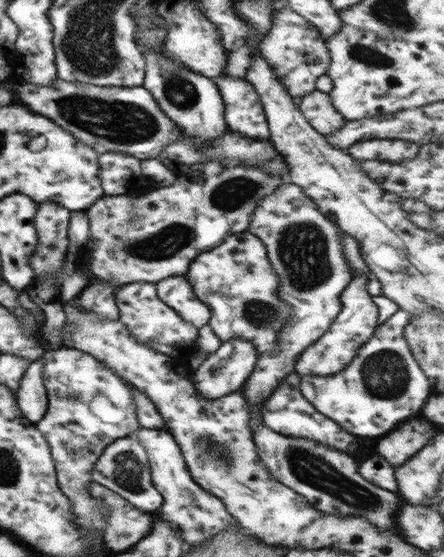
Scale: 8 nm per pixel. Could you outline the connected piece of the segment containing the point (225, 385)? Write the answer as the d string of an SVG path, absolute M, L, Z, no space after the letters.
M235 338L224 341L213 354L208 355L204 362L192 372L190 380L201 397L208 400L222 398L224 395L236 393L238 388L248 380L258 362L258 357L254 344L246 339Z

